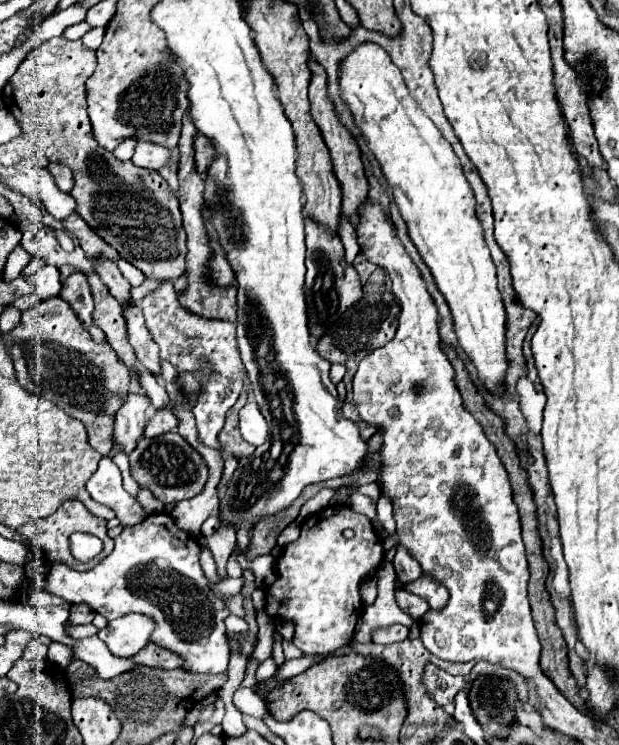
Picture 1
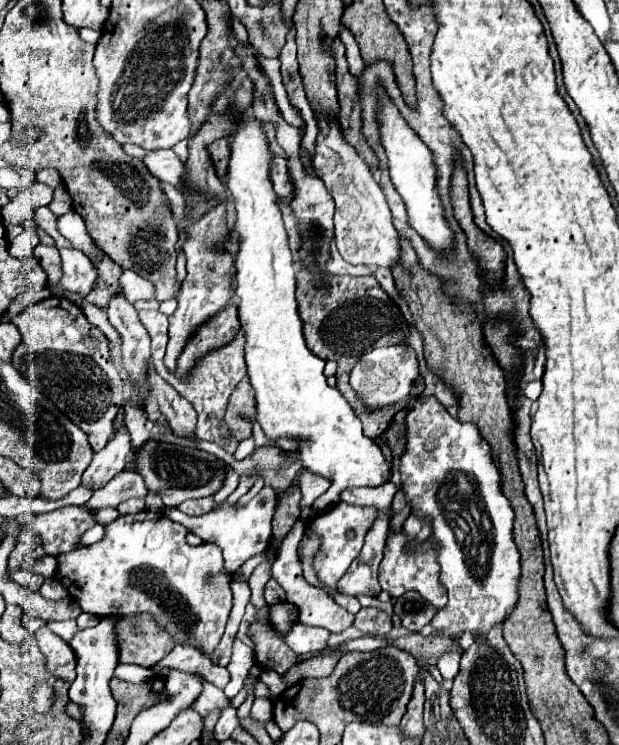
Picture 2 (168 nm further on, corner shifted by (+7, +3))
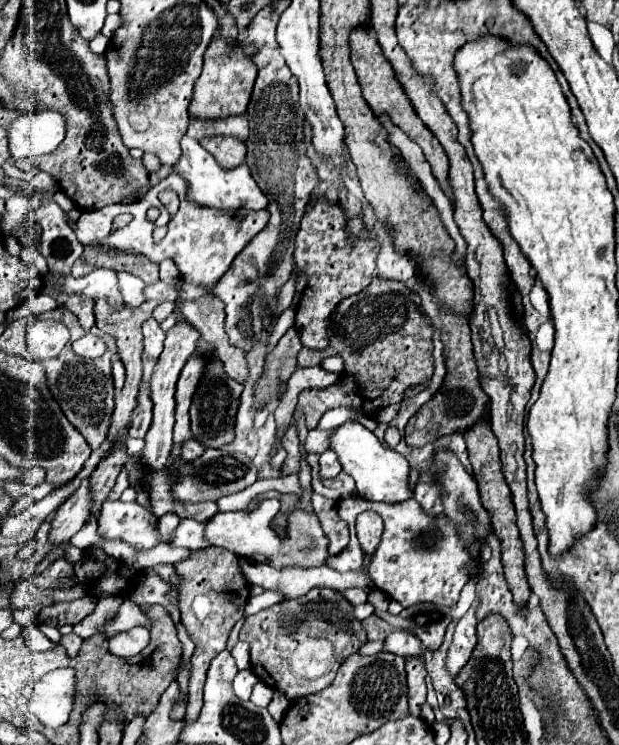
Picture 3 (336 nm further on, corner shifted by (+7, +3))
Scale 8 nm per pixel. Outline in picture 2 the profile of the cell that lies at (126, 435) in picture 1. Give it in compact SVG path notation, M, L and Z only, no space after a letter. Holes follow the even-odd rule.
M122 427L112 435L108 445L94 455L90 467L82 475L82 485L92 485L92 489L104 487L124 469L128 455L130 455L130 435Z

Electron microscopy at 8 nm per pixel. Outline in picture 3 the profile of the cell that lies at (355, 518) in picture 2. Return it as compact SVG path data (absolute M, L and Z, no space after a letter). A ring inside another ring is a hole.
M360 495L342 499L338 503L338 515L350 527L350 543L338 555L328 557L326 565L338 572L362 567L364 549L360 547L358 537L354 533L354 521L356 515L362 513L364 509L372 509L384 519L384 533L380 537L376 551L370 557L368 567L369 575L376 587L388 597L400 601L404 607L414 605L416 601L428 601L436 605L456 605L462 587L468 583L468 577L460 573L460 565L468 561L468 553L460 549L460 541L456 541L456 529L452 529L452 523L446 521L444 515L440 517L424 515L424 511L414 499L408 499L404 503L378 503L362 499Z

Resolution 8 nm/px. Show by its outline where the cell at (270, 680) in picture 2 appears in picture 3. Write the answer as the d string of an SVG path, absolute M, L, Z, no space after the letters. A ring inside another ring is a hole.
M276 689L274 695L272 695L272 701L270 701L270 705L268 705L270 715L272 715L276 721L280 721L282 715L284 715L284 709L286 709L286 707L288 707L288 699L286 699L286 695L280 693L280 689Z

